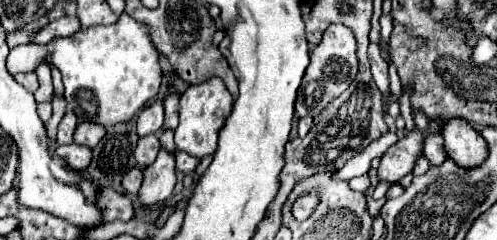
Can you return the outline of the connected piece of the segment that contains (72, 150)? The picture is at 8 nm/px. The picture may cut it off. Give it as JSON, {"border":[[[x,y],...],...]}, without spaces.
{"border":[[[69,144],[69,146],[57,146],[57,154],[71,166],[77,168],[79,172],[87,170],[91,162],[91,150],[81,146],[81,144]]]}

